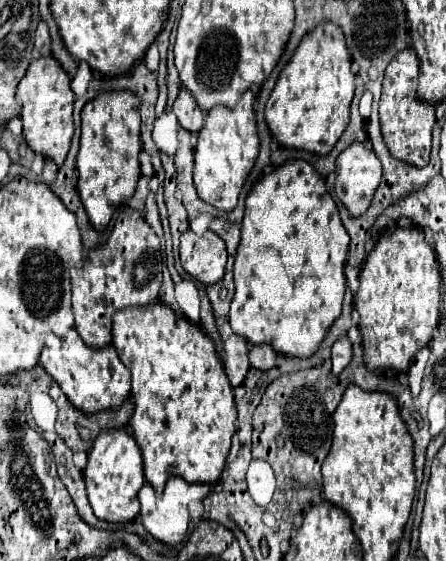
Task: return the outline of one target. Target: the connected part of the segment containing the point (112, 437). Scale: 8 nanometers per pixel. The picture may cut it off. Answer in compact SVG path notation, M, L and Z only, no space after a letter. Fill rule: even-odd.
M125 428L101 430L101 434L93 440L93 448L89 450L89 462L83 470L83 478L89 504L97 518L107 522L127 522L139 516L137 492L145 482L143 458L137 442Z

